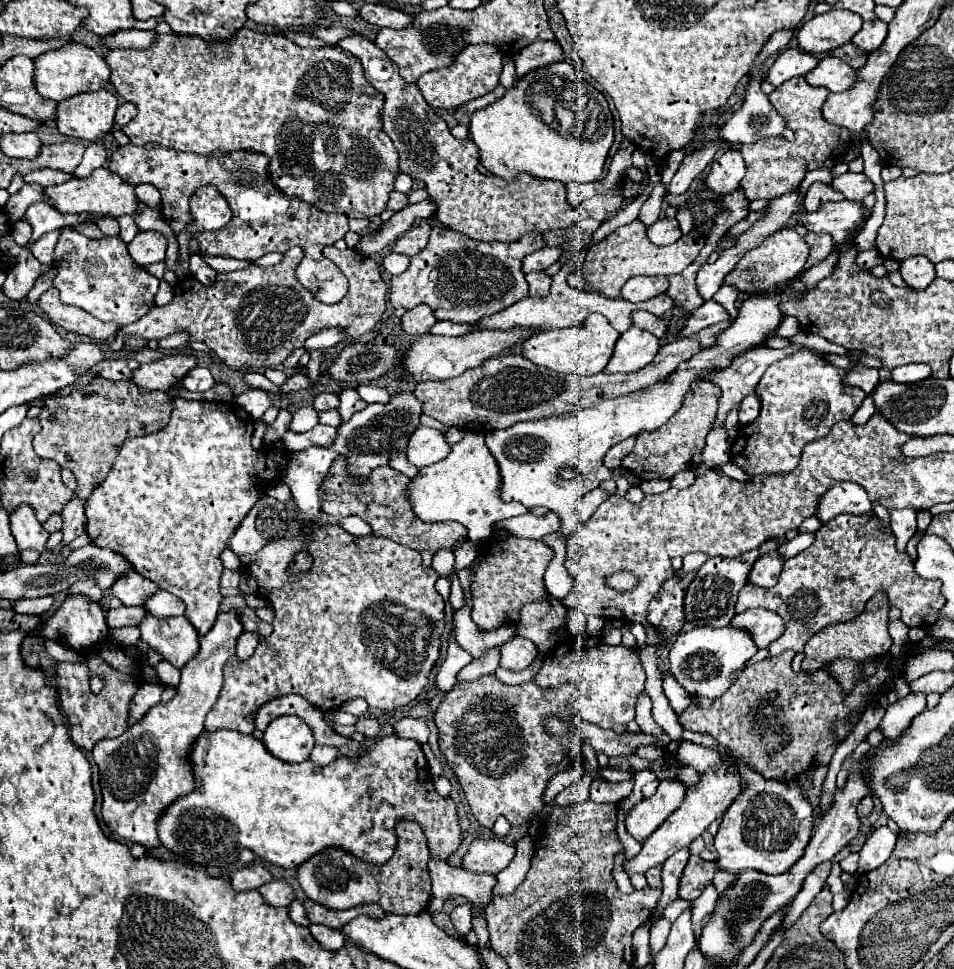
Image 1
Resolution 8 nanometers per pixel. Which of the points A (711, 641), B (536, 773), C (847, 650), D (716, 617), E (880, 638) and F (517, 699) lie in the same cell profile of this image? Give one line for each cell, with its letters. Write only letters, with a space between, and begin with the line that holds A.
A
B F
C E
D

